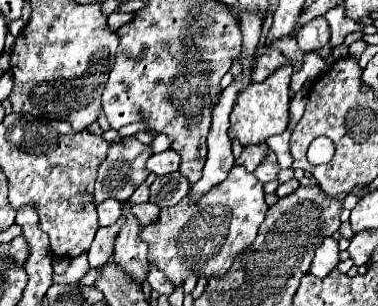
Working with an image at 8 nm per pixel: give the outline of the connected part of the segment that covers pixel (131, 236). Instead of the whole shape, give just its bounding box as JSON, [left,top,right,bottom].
[114,212,150,286]

